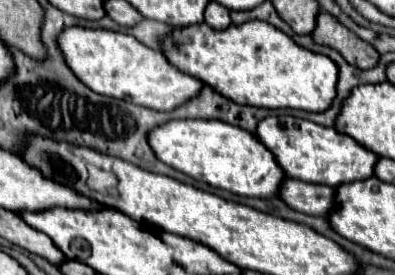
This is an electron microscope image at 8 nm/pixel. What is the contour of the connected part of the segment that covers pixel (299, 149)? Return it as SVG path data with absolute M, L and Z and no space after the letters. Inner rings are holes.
M292 115L262 119L256 129L256 135L274 153L276 161L288 177L308 183L338 187L342 183L368 179L374 175L374 165L378 161L378 155L374 155L374 151L362 147L352 137L336 131L334 127L324 127L314 121L298 119Z

